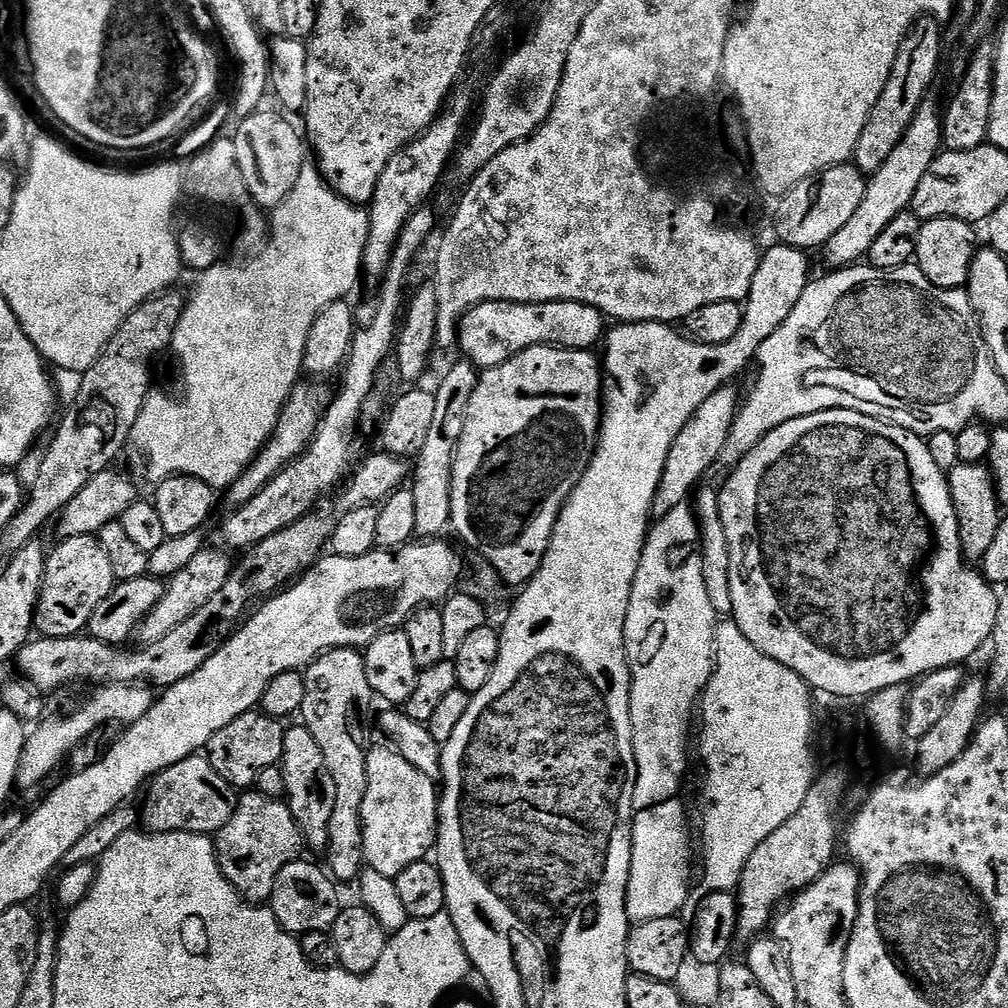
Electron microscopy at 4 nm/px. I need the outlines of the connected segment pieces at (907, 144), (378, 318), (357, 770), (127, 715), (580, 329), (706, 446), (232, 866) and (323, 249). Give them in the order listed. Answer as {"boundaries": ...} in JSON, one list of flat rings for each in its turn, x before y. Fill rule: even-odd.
{"boundaries":[[[929,98,922,102,902,142,886,160,886,166,871,173,862,206,854,210,854,218,850,218,850,222,846,222,846,226,842,226,842,230,838,230,838,234,834,234,834,238,830,238,830,242,824,245,822,255,828,259,829,269,839,270,861,263,867,257,870,246,874,246,878,234,882,234,882,230,886,230,886,226,890,226,898,214,911,209,914,193,922,178,926,178,926,170,930,170,944,148,944,117,941,105,936,105,934,100]],[[431,207,419,208,406,222,402,234,392,252,390,266,384,276,384,282,378,289,380,301,368,321,361,323,352,339,352,350,348,354,346,367,343,369,344,385,335,393,328,413,324,416,316,436,306,451,292,461,264,487,250,502,241,505,224,524,224,540,227,547,247,550,270,538,270,534,278,534,286,526,298,522,317,507,316,504,336,483,341,483,340,475,348,468,352,460,352,443,356,440,356,427,360,424,360,415,364,412,364,403,376,384,376,375,384,363,389,363,396,346,398,325,402,320,404,304,404,287,407,286,408,271,416,260,416,255,424,248,424,243,432,236,436,228,436,216]],[[335,648,323,652,315,662,309,664,302,672,306,686,306,698,302,698,302,706,298,713,303,727,314,734,314,742,318,742,318,750,322,750,322,758,326,758,326,770,330,770,330,778,334,778,334,814,330,818,330,838,326,849,328,864,326,868,337,881,359,881,364,872,364,843,362,842,362,798,366,798,366,762,370,751,368,744,368,715,372,712,374,693,370,682,366,682,366,666,364,657,355,648]],[[110,684,97,687,93,692,96,693,77,712,72,712,69,716,45,715,25,735,16,774,17,789,38,787,63,760,65,763,71,757,77,746,93,735,95,728,100,728,103,724,127,726,138,722,138,718,145,716,154,703,153,689,142,684]],[[501,300,486,302,477,308,471,308,460,320,458,348,465,352,461,353,468,363,483,370,498,366,514,358,522,350,539,344,551,344,558,348,595,349,595,344,599,345,605,335,604,323,604,313,594,306,569,300,555,300,545,304,511,304]],[[725,386,720,388,686,422,686,426,678,434,674,446,666,460,664,467,664,477,656,497,652,503,653,517,659,518,670,514,674,506,688,504,690,497,697,491,700,479,711,470,717,463,721,463,724,455,724,447,732,433,732,424,736,420,737,411,742,403,742,396,735,392,735,387],[697,483,697,484,696,484],[689,495,689,496,688,496]],[[248,790,239,797,238,807,226,822,226,826,221,828,215,837,216,857,220,859,220,869,224,877,234,886,234,890,244,901,257,906,271,901,274,882,282,870,290,862,301,859,302,841,300,831,294,822,294,814,288,809,287,803,283,799,274,796,263,796,258,790]],[[306,162,302,166,302,174,298,174,298,182,294,182,294,192,291,192,271,213,270,235,263,247,252,254,257,254,257,256,250,257,246,264,228,265,224,262,217,262,213,268,206,268,195,273,196,281,192,284,192,293,190,291,187,293,182,318,172,335,170,352,171,355,176,355,178,363,196,365,189,371,186,370,179,374,180,386,177,393,164,392,158,390,158,388,149,391,132,431,131,447,133,449,136,447,142,455,148,456,148,476,152,479,152,482,165,480,167,476,188,476,206,482,211,488,227,490,249,468,253,458,264,449,264,444,272,436,289,394,301,381,304,355,306,354,306,338,310,338,310,330,314,326,318,314,322,314,322,310,326,310,326,306,351,297,350,294,355,290,356,283,358,285,361,283,367,238,367,211,359,204,352,204,348,200,344,200,325,182,320,174,319,167,315,163]]]}

